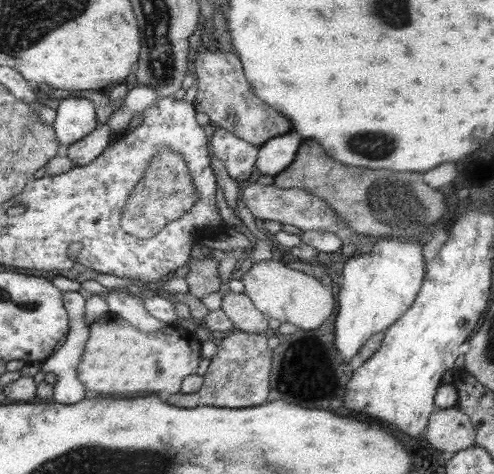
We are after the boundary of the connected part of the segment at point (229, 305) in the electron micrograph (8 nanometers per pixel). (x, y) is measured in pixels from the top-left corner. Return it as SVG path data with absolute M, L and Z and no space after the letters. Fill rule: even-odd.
M228 290L223 293L221 307L229 319L233 321L235 329L245 333L263 333L267 331L267 319L255 306L248 294L235 293Z

